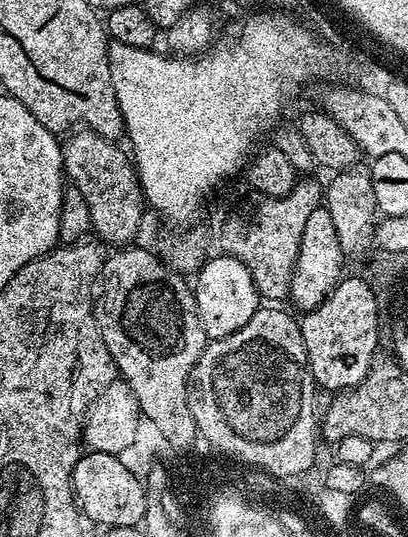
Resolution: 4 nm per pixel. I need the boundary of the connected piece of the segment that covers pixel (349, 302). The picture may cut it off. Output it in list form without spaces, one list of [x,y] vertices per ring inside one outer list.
[[[346,276],[315,310],[301,319],[306,363],[310,365],[310,374],[321,389],[323,386],[329,392],[351,390],[366,379],[380,349],[378,308],[376,296],[365,277]]]

